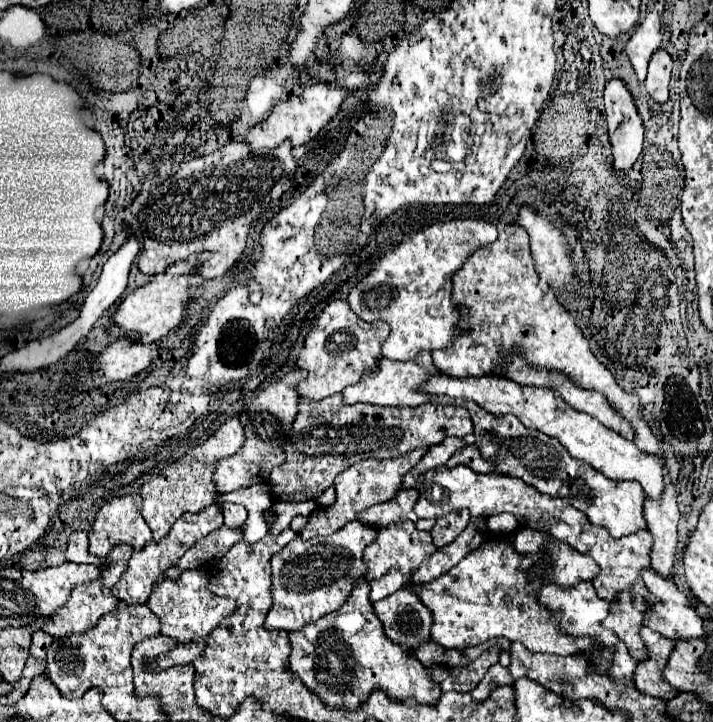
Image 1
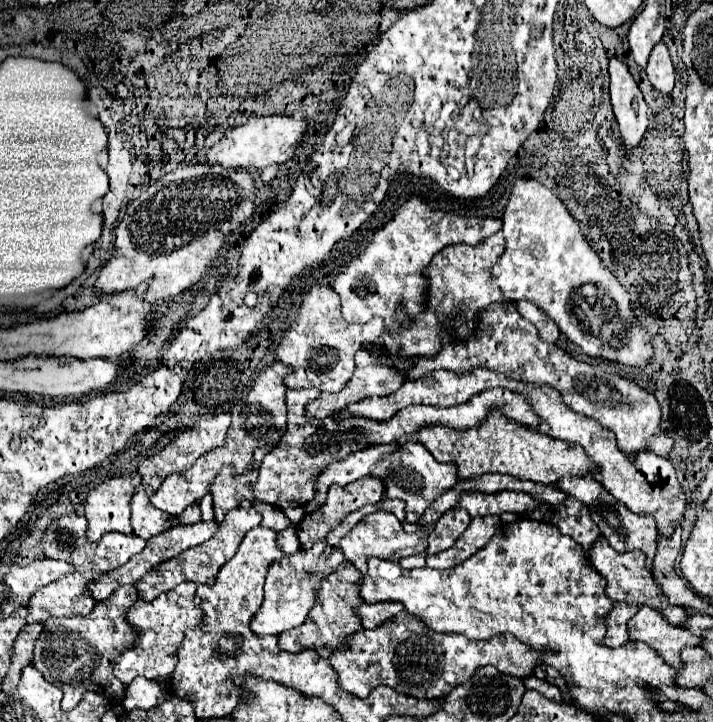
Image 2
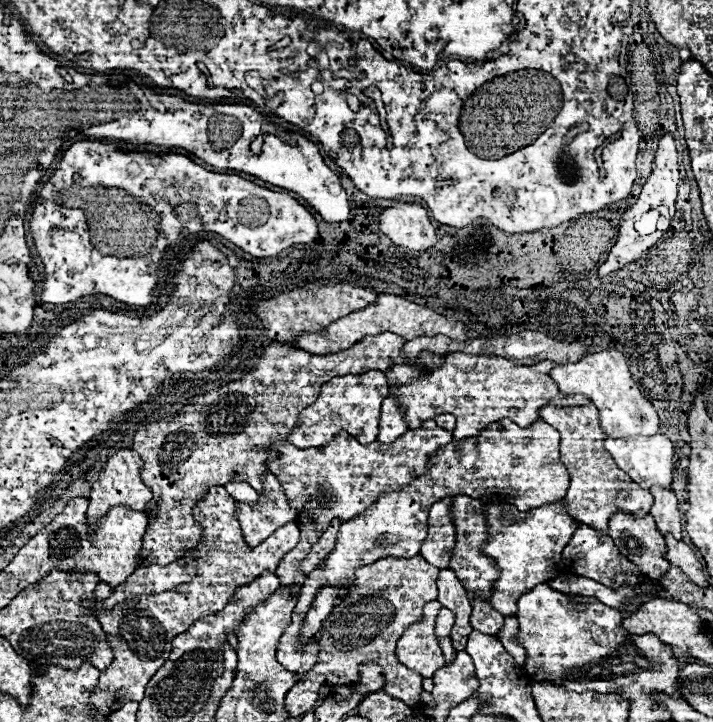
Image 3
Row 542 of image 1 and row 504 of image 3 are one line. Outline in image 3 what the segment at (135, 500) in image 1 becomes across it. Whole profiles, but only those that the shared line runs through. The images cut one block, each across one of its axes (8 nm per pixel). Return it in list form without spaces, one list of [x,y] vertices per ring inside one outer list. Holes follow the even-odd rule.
[[[118,450],[118,454],[110,456],[106,464],[102,466],[96,482],[90,488],[90,506],[88,506],[88,520],[92,524],[98,522],[100,516],[104,516],[112,506],[130,506],[132,510],[144,512],[146,504],[152,500],[150,488],[140,478],[142,472],[142,458],[134,450]]]

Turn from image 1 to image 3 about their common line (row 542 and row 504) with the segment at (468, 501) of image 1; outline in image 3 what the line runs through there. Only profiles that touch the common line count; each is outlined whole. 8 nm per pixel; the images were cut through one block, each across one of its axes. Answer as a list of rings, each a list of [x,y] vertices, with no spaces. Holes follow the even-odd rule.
[[[594,404],[590,406],[572,406],[572,408],[556,408],[544,406],[540,410],[540,418],[560,430],[560,460],[566,464],[570,472],[570,488],[564,498],[568,514],[578,522],[592,526],[606,534],[610,518],[616,510],[626,510],[628,514],[642,518],[652,508],[652,494],[634,484],[628,474],[624,474],[612,460],[612,456],[604,450],[604,438],[608,438],[600,426],[600,414]]]

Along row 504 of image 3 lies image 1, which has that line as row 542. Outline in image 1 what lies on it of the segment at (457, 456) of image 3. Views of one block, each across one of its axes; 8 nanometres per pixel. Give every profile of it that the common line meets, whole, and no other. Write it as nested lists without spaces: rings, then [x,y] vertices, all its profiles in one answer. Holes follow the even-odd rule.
[[[404,520],[404,522],[396,522],[384,528],[378,528],[378,536],[376,540],[364,550],[364,564],[368,568],[366,572],[366,580],[374,580],[384,576],[390,568],[400,568],[400,572],[408,572],[412,574],[424,558],[428,558],[430,554],[434,554],[434,544],[432,544],[432,536],[430,532],[420,532],[416,530],[414,522]],[[522,528],[522,530],[516,530],[516,534],[514,534],[514,548],[516,548],[516,552],[536,554],[538,546],[544,544],[544,538],[546,538],[546,532]]]

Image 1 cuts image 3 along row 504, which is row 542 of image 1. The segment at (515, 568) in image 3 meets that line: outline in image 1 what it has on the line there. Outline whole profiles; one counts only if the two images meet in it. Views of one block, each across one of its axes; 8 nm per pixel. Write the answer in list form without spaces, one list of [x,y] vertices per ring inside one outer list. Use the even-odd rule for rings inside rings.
[[[548,536],[536,556],[518,554],[510,540],[492,540],[472,550],[458,566],[448,570],[428,584],[418,584],[414,592],[420,602],[432,612],[432,638],[446,648],[466,648],[488,642],[490,638],[504,636],[510,642],[522,642],[530,652],[550,652],[576,656],[586,654],[590,672],[610,672],[612,648],[606,648],[590,636],[572,638],[560,628],[560,614],[544,608],[538,600],[540,588],[548,582],[562,588],[576,586],[578,582],[592,582],[600,574],[600,568],[590,556],[576,552],[572,546]],[[548,562],[550,568],[542,574],[530,574],[538,564]]]

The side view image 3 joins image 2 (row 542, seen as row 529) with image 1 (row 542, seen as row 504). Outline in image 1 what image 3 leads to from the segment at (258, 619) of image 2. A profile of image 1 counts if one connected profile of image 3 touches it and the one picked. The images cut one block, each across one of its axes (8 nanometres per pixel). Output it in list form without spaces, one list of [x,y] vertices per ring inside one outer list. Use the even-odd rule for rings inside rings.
[[[358,520],[348,522],[332,536],[320,540],[302,540],[296,536],[282,552],[272,558],[272,598],[274,604],[266,616],[264,628],[294,632],[306,622],[314,622],[330,612],[336,612],[354,588],[356,578],[366,574],[362,562],[364,548],[376,538],[376,528],[364,526]]]

